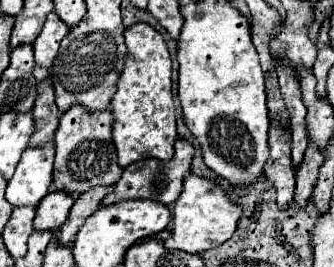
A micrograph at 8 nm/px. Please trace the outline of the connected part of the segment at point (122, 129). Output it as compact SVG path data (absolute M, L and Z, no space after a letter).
M135 23L125 29L127 57L117 91L111 99L111 111L115 113L113 143L117 147L119 165L127 167L139 159L155 157L169 161L173 157L173 143L177 139L175 105L171 93L171 57L163 35L147 23Z

